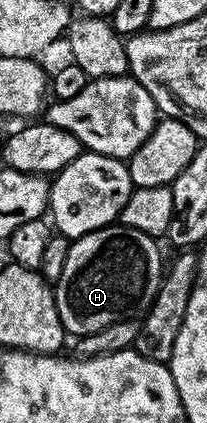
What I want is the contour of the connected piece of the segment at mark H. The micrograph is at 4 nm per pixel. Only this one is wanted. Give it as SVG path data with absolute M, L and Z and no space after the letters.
M121 223L106 225L83 237L73 238L70 241L68 260L64 263L64 272L53 286L56 311L67 334L75 338L87 337L117 321L138 319L149 313L164 276L164 261L162 265L162 253L158 250L158 244L155 238L144 235L144 231L130 229Z

